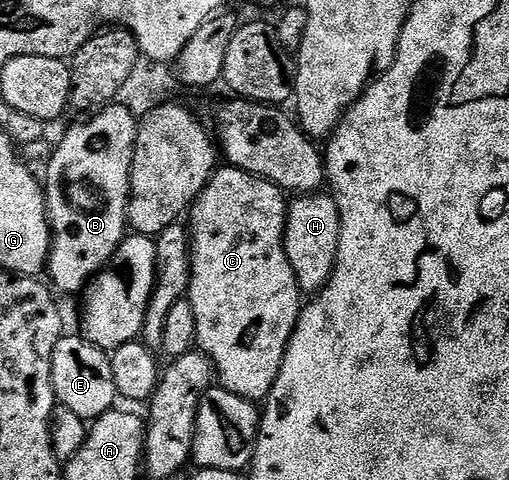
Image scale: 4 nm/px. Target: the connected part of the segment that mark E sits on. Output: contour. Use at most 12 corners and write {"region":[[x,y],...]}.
{"region":[[65,334],[52,354],[59,406],[91,421],[117,406],[109,352]]}

